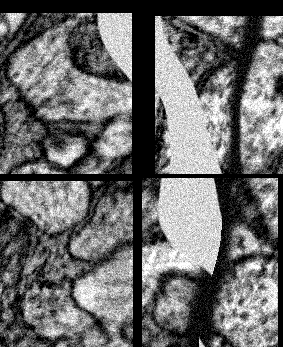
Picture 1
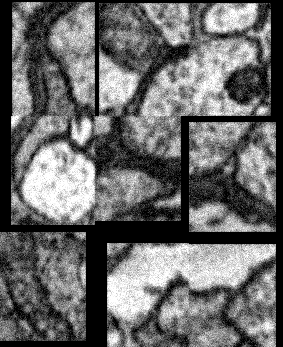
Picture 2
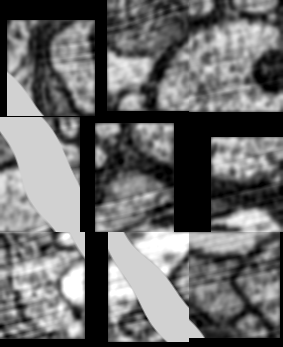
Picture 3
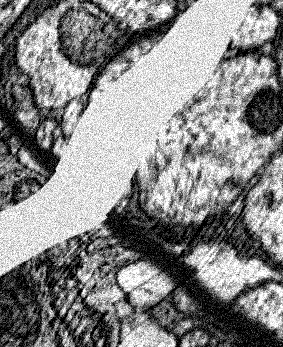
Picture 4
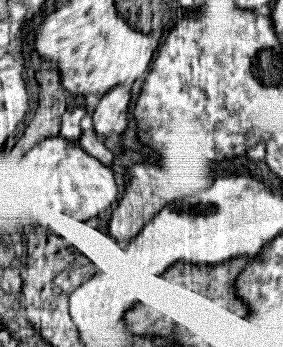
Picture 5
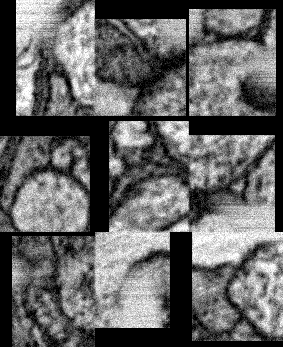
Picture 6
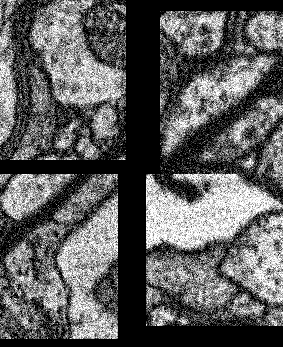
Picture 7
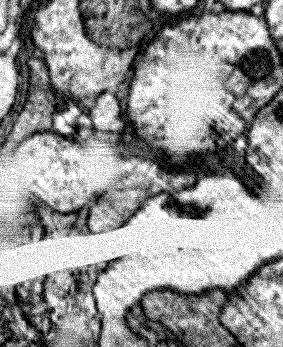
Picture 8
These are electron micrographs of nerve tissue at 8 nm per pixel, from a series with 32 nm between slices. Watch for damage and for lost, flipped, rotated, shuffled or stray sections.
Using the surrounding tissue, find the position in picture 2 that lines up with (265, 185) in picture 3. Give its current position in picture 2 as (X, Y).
(218, 175)

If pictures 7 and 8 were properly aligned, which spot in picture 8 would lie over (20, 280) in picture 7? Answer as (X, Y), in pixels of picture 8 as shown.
(60, 310)

